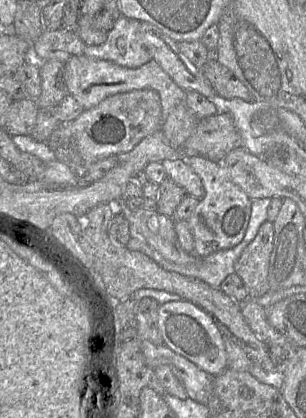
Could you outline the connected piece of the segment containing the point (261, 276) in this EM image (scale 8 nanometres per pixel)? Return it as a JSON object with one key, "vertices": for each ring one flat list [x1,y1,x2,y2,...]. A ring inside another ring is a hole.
{"vertices":[[266,220,235,264,235,273,242,279,249,294,248,299,256,299,269,291,268,268,273,236,273,222]]}

